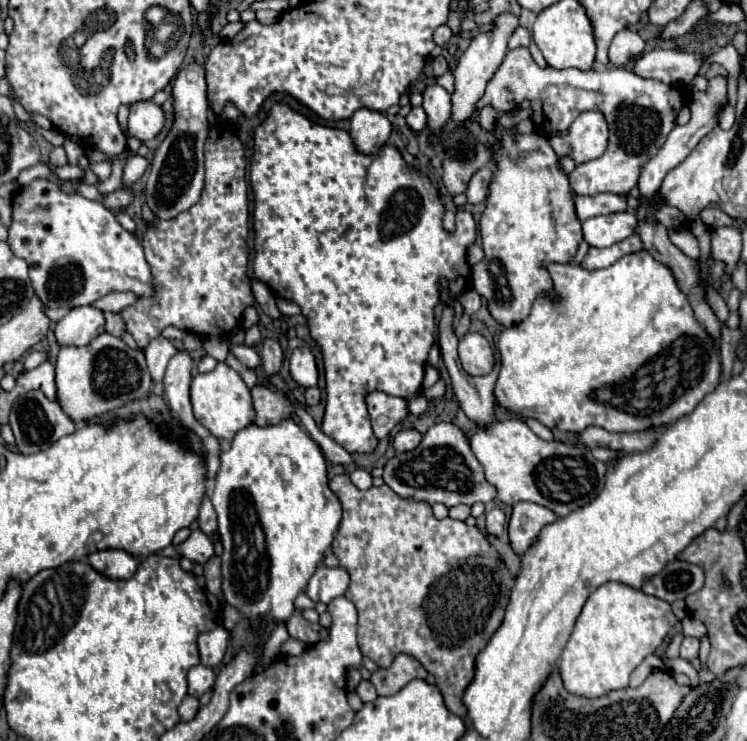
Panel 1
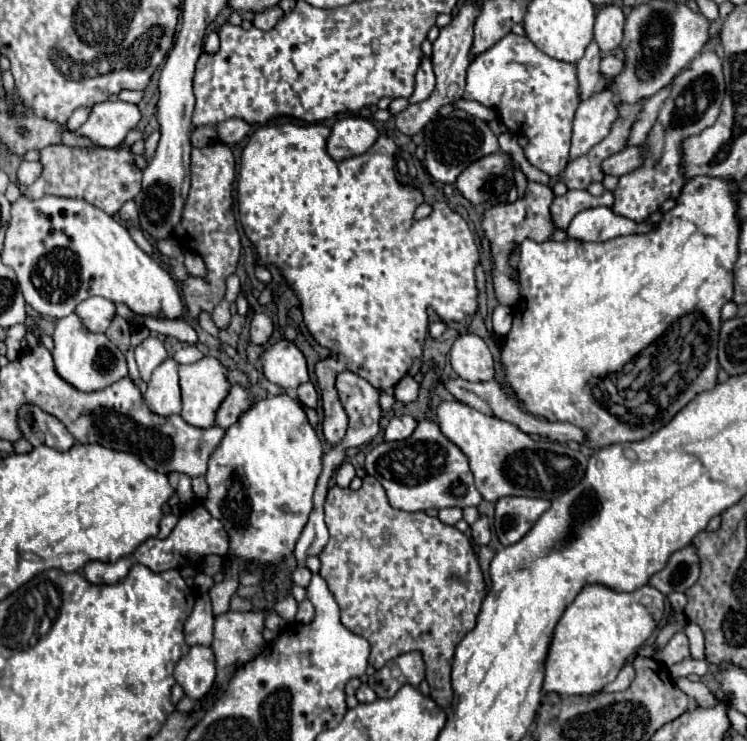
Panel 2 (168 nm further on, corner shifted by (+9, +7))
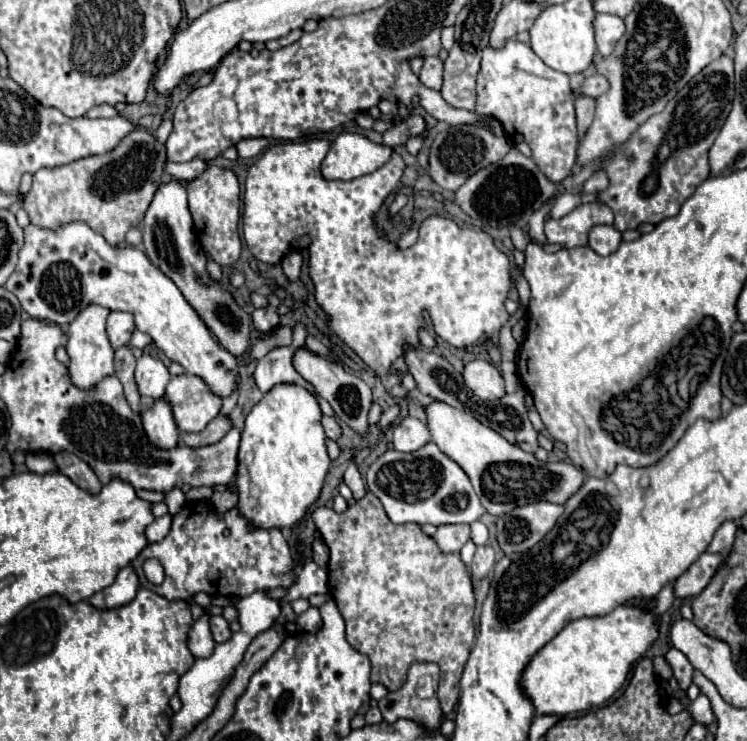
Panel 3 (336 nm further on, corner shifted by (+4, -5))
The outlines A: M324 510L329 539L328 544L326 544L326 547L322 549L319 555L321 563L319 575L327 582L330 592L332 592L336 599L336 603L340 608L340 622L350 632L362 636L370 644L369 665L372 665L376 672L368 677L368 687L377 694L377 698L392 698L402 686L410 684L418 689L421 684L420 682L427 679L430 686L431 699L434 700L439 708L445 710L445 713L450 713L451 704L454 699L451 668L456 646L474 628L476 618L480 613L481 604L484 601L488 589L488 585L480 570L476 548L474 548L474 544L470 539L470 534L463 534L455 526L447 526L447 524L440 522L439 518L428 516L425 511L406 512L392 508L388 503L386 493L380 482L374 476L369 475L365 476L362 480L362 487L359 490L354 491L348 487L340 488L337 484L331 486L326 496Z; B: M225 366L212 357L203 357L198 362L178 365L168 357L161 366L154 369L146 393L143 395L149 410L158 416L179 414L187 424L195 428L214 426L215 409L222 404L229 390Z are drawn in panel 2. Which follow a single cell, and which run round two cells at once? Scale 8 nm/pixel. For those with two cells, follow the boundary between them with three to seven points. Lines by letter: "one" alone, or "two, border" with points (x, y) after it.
A: two, border (375, 670), (400, 653), (416, 650), (422, 655), (424, 661), (425, 678)
B: two, border (178, 365), (177, 375), (181, 399), (179, 413)

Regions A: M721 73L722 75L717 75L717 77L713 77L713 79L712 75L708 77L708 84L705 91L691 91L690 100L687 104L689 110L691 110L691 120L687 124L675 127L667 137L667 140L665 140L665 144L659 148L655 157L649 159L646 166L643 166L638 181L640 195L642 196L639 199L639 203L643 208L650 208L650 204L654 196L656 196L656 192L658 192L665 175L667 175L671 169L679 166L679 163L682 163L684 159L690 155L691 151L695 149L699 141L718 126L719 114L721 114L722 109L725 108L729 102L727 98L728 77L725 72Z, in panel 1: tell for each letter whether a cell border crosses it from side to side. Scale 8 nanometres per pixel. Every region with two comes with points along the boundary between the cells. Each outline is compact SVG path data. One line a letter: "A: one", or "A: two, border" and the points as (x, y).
A: one

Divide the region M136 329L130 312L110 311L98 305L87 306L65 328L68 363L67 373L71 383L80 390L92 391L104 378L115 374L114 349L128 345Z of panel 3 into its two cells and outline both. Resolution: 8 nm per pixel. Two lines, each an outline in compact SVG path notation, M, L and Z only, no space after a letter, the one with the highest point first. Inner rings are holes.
M98 305L87 306L79 315L65 328L67 342L68 363L67 373L71 383L80 390L92 391L104 378L115 374L114 348L112 348L106 333L106 320L110 310Z
M110 311L106 320L106 333L112 348L128 345L136 329L134 316L130 312Z

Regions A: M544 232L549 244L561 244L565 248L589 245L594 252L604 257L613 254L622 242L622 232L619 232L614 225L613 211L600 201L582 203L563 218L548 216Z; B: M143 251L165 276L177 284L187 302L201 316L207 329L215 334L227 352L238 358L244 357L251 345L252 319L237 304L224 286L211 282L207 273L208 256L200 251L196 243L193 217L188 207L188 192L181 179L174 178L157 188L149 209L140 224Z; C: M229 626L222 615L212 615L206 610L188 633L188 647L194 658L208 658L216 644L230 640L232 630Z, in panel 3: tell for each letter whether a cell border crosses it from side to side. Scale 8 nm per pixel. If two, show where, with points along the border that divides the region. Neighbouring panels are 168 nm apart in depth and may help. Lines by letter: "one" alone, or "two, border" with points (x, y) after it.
A: two, border (613, 225), (609, 223), (597, 223), (594, 225), (587, 233), (588, 244)
B: one
C: two, border (211, 614), (209, 627), (212, 639), (216, 643)

